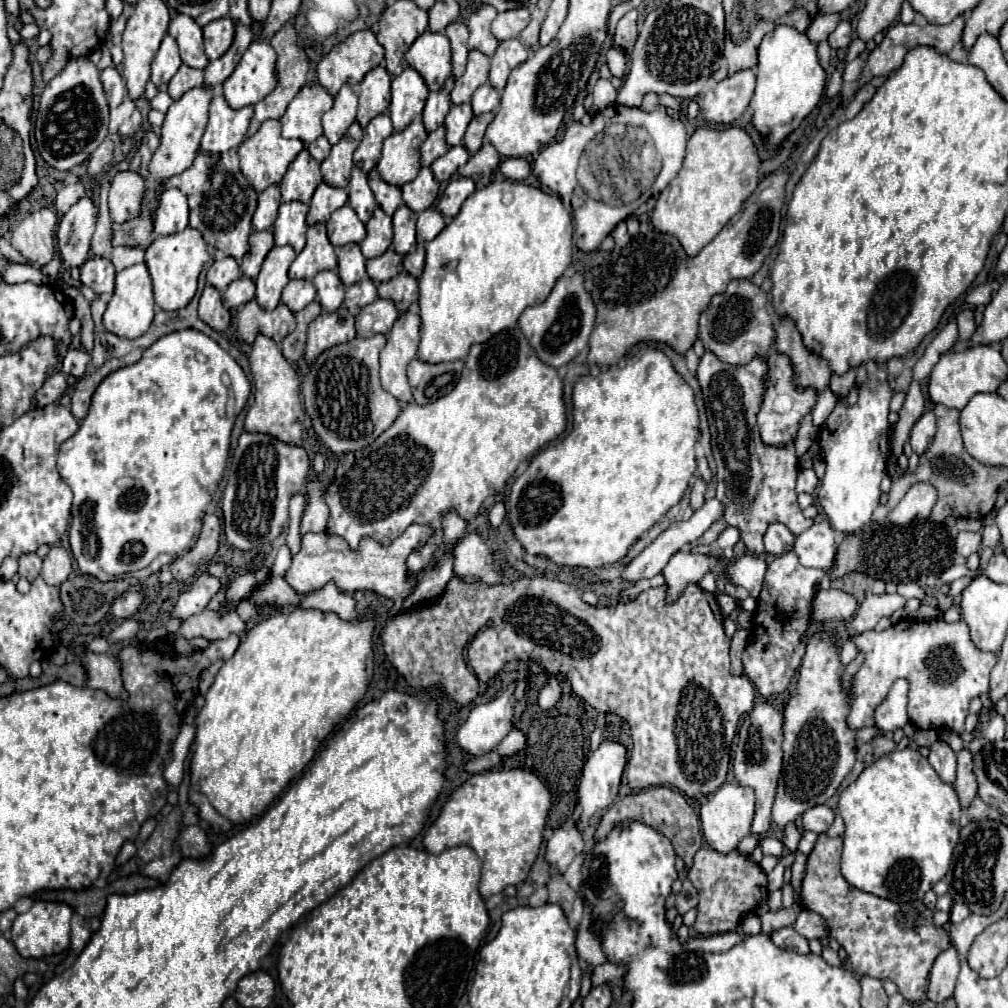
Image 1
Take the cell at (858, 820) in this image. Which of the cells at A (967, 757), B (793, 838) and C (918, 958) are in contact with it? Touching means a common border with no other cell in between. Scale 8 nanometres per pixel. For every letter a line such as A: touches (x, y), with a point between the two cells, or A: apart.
A: touches (957, 797)
B: apart
C: touches (867, 891)

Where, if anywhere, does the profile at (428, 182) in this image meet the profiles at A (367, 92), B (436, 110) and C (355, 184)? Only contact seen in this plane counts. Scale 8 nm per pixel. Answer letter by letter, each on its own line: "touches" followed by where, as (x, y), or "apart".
A: apart
B: apart
C: apart

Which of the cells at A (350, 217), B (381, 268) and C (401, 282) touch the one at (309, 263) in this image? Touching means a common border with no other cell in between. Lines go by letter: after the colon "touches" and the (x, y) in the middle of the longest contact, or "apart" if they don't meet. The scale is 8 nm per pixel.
A: touches (327, 237)
B: apart
C: apart

